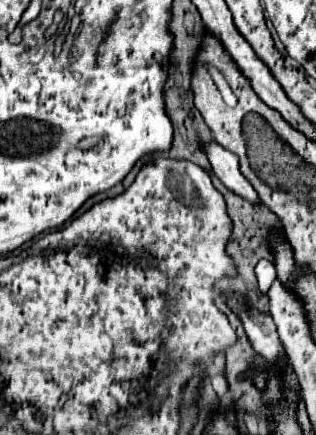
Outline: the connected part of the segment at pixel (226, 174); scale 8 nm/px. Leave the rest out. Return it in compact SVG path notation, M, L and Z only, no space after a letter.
M210 140L210 144L204 144L202 150L208 156L212 172L224 182L226 188L240 194L246 200L258 200L258 194L254 192L250 182L242 176L242 172L238 168L238 158L232 152L222 148L216 140Z

